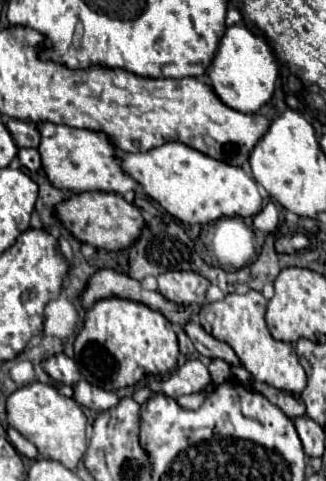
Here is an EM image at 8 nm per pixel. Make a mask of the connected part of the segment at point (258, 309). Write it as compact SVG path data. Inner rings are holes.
M249 291L245 295L231 293L221 301L205 303L199 313L201 327L211 333L215 339L225 341L231 345L243 367L253 375L255 381L263 381L271 387L289 391L289 393L301 393L305 389L305 371L297 359L297 353L291 351L291 343L277 341L271 337L267 325L265 325L265 307L267 301L259 291Z

